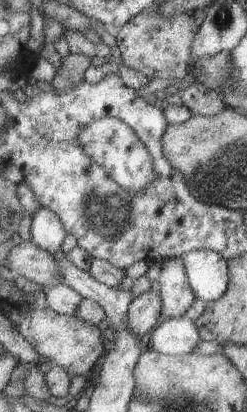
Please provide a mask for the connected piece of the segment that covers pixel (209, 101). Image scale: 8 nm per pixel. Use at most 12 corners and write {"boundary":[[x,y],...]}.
{"boundary":[[195,83],[179,92],[194,115],[215,116],[226,109],[223,96]]}

